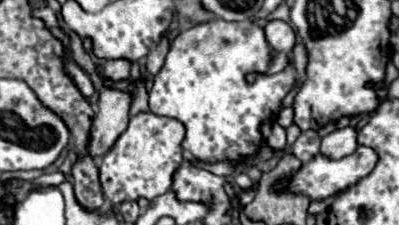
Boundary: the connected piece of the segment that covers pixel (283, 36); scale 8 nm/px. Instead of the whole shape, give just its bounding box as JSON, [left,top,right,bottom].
[265,20,297,74]

